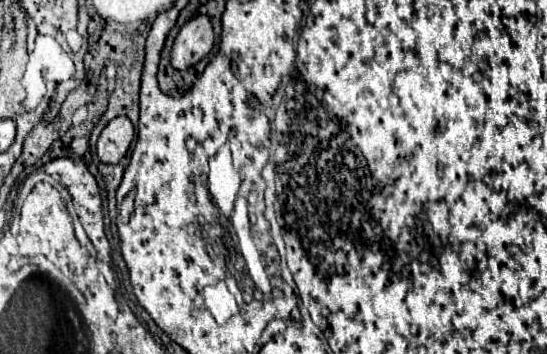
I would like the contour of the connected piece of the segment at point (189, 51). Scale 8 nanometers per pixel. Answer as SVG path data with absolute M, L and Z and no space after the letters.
M207 16L191 18L177 34L171 46L171 66L175 70L187 70L195 66L213 48L213 26Z

